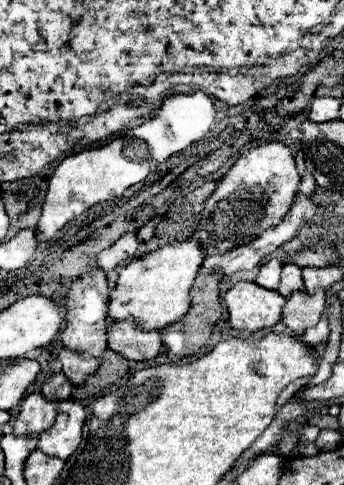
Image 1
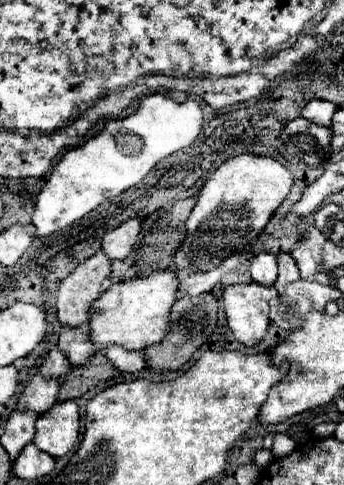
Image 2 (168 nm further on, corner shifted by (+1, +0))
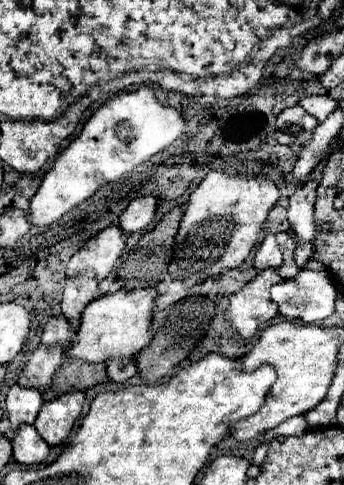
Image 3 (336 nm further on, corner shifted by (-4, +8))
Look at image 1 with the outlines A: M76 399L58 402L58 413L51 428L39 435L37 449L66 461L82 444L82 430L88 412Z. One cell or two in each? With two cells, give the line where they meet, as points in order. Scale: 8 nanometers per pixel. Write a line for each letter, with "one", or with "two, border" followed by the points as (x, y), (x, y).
A: one

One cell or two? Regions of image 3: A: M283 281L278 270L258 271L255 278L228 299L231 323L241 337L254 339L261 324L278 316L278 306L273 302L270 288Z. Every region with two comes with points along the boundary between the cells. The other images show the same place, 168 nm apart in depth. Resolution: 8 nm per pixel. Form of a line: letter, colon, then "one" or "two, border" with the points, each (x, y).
A: one

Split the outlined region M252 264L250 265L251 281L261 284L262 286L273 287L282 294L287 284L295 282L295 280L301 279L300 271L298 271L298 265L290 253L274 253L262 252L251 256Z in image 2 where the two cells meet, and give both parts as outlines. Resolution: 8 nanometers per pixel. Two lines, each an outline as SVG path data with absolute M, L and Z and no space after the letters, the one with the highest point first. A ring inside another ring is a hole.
M262 252L251 256L250 265L251 281L262 286L273 287L277 279L277 255Z
M278 253L277 254L277 279L273 288L282 294L287 284L295 282L295 280L301 279L300 271L298 271L298 265L290 253Z

